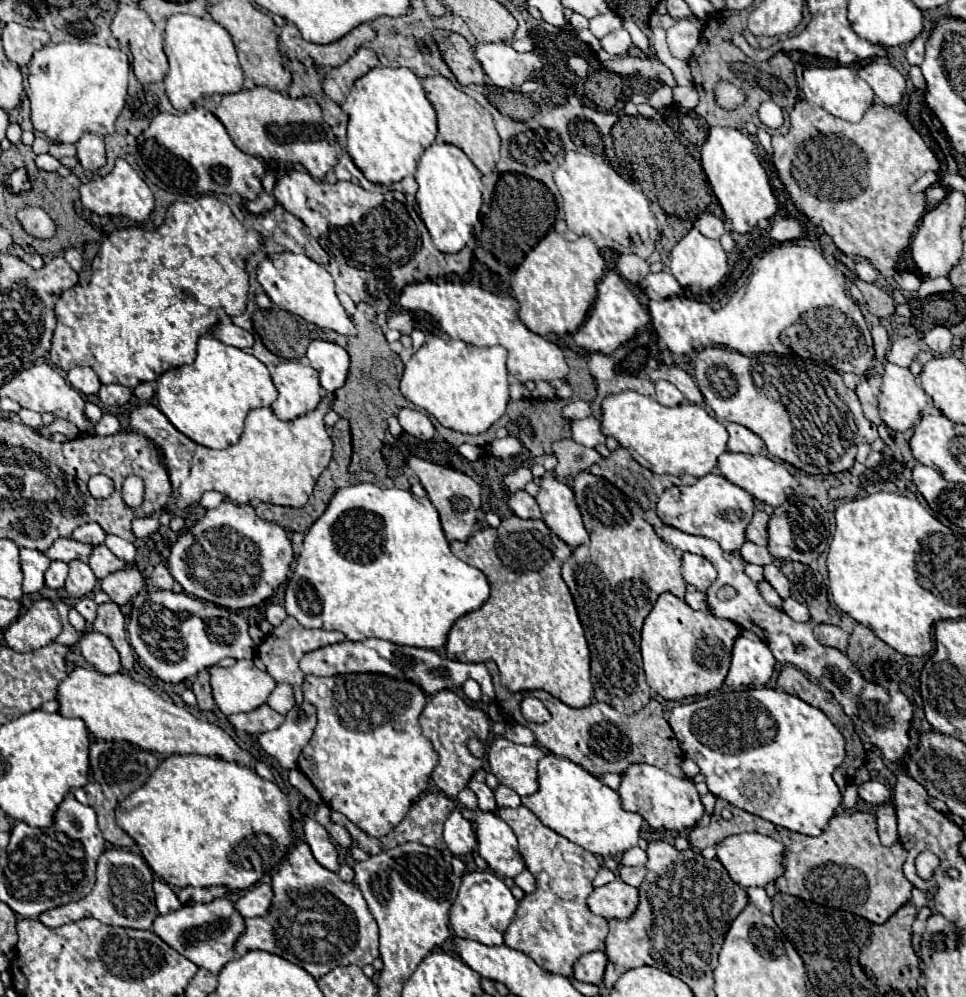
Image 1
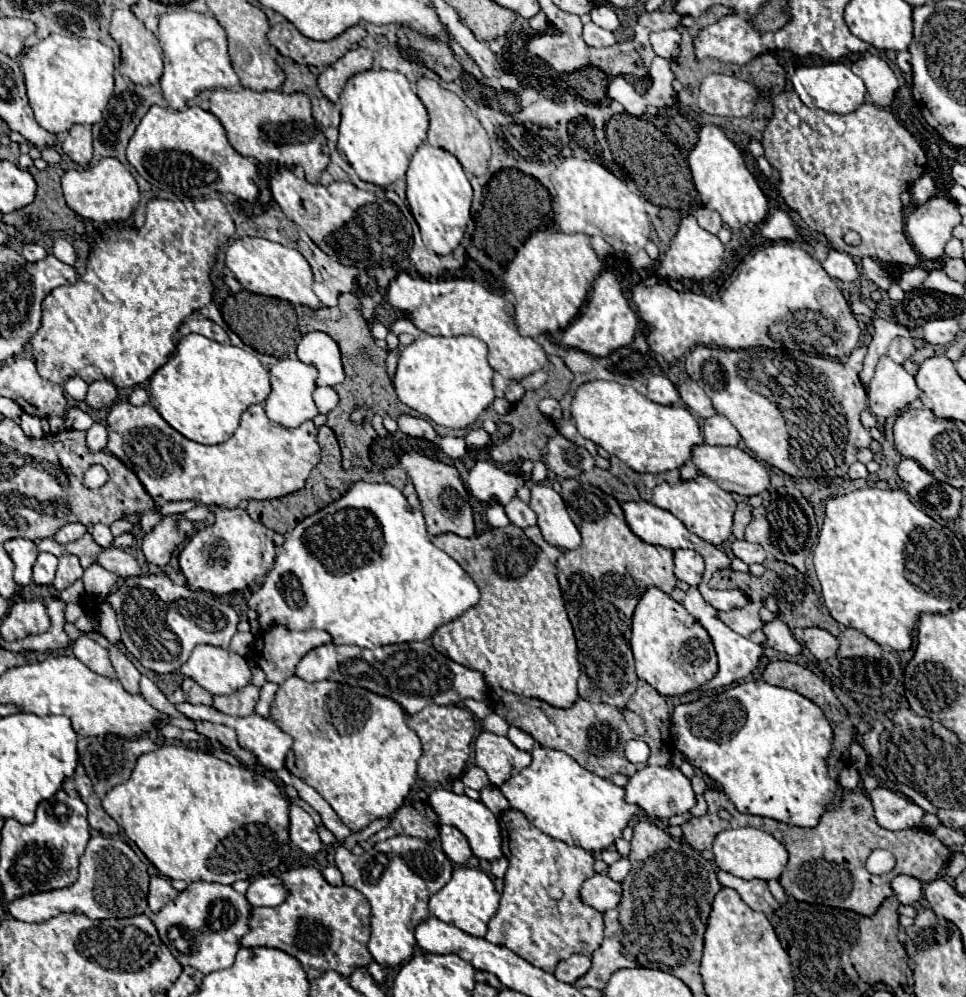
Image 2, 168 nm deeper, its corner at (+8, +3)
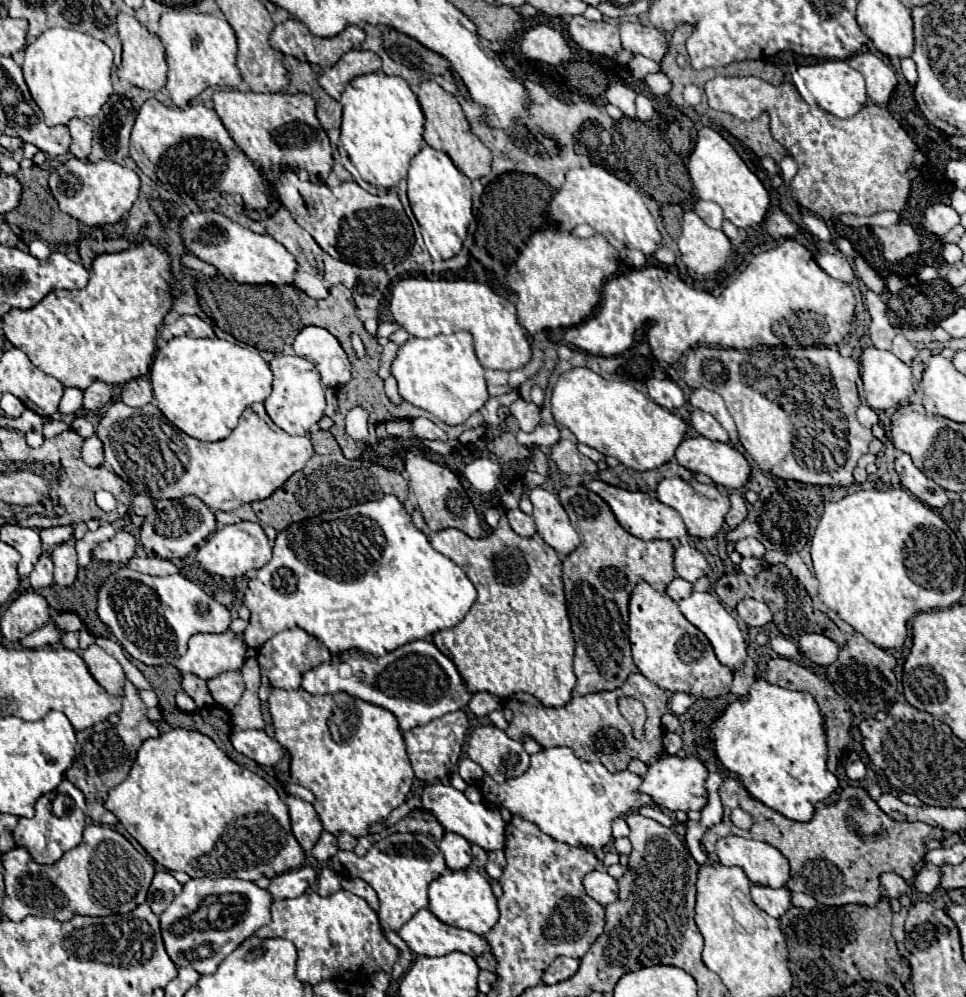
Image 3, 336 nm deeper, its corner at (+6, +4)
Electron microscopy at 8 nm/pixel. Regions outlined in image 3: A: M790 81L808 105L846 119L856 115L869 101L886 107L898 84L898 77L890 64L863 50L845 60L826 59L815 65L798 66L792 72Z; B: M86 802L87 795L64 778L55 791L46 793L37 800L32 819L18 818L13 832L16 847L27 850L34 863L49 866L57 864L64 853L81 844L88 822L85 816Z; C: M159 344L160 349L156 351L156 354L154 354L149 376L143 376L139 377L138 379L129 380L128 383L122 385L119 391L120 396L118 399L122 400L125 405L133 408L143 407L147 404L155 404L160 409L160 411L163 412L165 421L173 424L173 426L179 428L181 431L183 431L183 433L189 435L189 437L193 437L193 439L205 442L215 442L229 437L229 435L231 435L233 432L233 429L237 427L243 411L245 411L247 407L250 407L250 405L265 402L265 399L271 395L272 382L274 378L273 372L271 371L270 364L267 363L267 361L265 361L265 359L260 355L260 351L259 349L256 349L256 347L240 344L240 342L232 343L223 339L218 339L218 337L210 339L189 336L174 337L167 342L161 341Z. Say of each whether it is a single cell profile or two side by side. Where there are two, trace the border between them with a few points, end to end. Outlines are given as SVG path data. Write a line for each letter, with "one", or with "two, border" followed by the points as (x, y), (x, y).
A: two, border (847, 59), (846, 62), (864, 79), (865, 91), (869, 100)
B: one
C: two, border (148, 376), (152, 390), (154, 403)

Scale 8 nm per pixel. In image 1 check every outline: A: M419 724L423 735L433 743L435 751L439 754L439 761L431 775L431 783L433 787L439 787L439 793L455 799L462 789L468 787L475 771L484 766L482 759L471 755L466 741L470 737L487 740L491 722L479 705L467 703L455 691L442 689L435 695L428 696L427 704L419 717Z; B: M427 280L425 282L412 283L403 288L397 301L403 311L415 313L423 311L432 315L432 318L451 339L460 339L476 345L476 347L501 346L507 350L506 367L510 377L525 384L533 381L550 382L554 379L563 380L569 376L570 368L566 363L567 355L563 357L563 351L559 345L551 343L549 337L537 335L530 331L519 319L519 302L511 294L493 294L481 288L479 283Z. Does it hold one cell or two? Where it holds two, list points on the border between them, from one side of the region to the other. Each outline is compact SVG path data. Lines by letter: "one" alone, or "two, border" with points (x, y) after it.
A: one
B: one

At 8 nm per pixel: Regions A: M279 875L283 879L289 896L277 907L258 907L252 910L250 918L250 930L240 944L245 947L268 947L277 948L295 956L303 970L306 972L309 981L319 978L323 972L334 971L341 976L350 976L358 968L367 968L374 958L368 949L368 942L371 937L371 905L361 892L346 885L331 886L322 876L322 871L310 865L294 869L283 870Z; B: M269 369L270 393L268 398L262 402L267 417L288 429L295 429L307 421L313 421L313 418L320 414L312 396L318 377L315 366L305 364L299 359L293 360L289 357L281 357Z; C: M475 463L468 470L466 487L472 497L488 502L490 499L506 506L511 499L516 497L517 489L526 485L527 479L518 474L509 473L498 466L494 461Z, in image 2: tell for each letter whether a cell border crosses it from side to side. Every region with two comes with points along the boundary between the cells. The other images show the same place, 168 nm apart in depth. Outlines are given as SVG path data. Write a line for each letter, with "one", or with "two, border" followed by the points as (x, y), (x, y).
A: one
B: one
C: one

